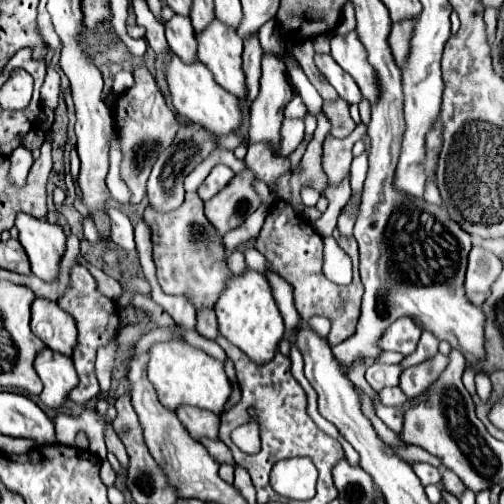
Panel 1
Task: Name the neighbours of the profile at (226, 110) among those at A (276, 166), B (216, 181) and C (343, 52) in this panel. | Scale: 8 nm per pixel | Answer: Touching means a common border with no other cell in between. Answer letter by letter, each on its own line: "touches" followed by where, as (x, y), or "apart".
A: apart
B: apart
C: apart

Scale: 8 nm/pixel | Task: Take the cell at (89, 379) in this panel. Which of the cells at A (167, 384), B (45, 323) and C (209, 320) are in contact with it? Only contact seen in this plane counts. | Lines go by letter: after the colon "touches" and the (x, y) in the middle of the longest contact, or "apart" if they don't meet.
A: apart
B: touches (75, 323)
C: apart

